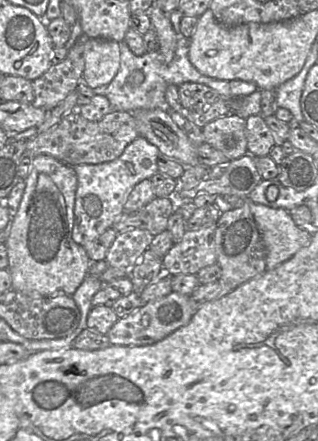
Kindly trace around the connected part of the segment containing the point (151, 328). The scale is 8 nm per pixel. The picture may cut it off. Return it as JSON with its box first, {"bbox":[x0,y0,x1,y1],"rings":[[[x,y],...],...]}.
{"bbox":[107,291,196,345],"rings":[[[172,291],[162,298],[143,304],[135,312],[118,319],[108,331],[107,337],[112,345],[151,345],[186,325],[196,311],[192,306],[190,296]]]}

